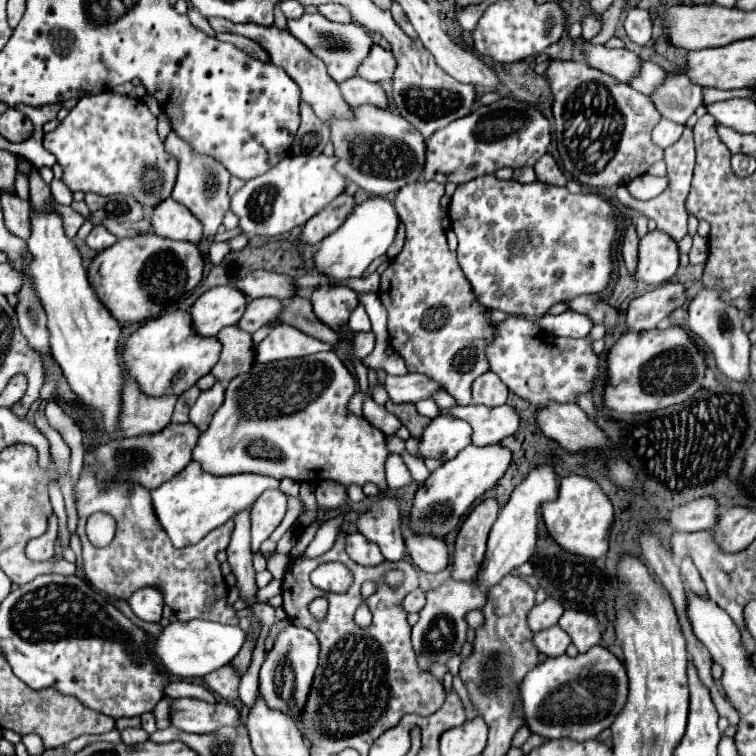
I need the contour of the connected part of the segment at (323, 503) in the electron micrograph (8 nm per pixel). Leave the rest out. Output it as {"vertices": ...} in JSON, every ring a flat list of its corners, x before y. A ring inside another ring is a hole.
{"vertices":[[319,481,315,495,317,495,317,505,325,509,339,509,347,499,345,487,337,481]]}

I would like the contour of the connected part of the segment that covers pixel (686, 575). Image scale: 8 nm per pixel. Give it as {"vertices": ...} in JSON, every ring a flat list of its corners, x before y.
{"vertices":[[685,558,681,568,682,576,687,582,687,589,691,593,701,595,702,597,708,597,705,584,701,579,699,572,690,558]]}

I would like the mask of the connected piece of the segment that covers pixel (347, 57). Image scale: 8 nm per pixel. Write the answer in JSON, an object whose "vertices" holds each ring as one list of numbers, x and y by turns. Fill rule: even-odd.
{"vertices":[[305,13,301,19,291,19,289,33,295,39,299,39,303,45,307,45,307,49,311,49,311,53,317,55,327,65,327,73,337,83,343,83,343,81,355,77,357,67,363,63,363,59,369,55,369,51,373,47,371,35,361,25,333,23,333,21,325,19,321,13,313,13,313,15]]}

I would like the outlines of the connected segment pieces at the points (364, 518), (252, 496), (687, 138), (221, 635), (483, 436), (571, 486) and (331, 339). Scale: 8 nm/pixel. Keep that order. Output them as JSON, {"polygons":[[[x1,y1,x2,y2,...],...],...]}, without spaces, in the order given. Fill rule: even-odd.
{"polygons":[[[375,497,369,511,357,517,357,531,365,535,367,541,377,543,387,561,403,559,405,539,397,497]],[[193,461,179,475,153,489,151,503,157,521,163,527,163,531,167,531,171,543,175,547,187,547,191,543,201,541,201,537,207,535,211,529,223,525,227,519,239,513,239,509,251,507,263,491,275,487,279,487,279,481,267,475,237,473,237,475,217,477,211,473,203,473,199,465,195,465]],[[685,127,681,138,675,144,665,149,665,163,667,163,667,179,669,179,669,185,667,189,657,195,655,199,651,201,639,201,631,197,626,185,622,186,622,200,618,198,616,190,616,198,624,206,631,207,651,217,655,223,657,223,657,229,667,233,669,237,673,237,675,241,679,241,683,235,687,235,687,209,685,209,685,201,687,201,687,193,689,193,689,185,691,185,691,177,693,177,693,167,696,162,696,150,693,139,692,129]],[[191,619,185,623,177,621,163,627,157,639,153,639,153,655,159,659,159,665,167,675,175,675,179,679,193,679,205,677,207,673,229,663,239,653,243,641,245,631,241,627,229,627,223,623,203,619]],[[485,405,451,407,449,415,471,425,471,443,477,447,495,445,519,429,519,415,509,405,499,405,491,409,487,409]],[[579,475,563,477,559,481,557,499,543,503,541,515,553,541,567,553,575,553,587,559,599,559,607,553,609,529,613,525,613,505,595,481]],[[293,295,287,303,285,303,285,309,281,311,281,315,275,319,279,323,287,323,287,325,293,325,295,329,319,339,319,341,327,341,329,345,337,345,337,339,339,335,333,331,333,329,327,329,327,325,323,325,313,309,311,309,311,301,301,297,301,295]]]}

